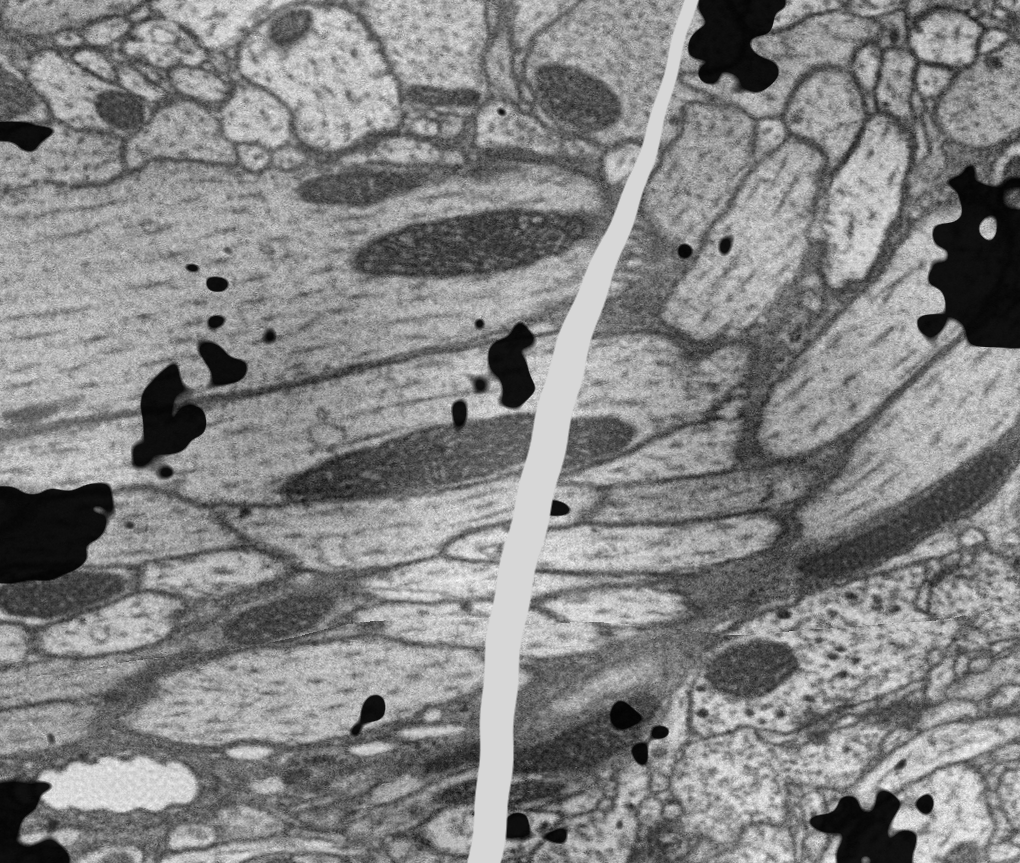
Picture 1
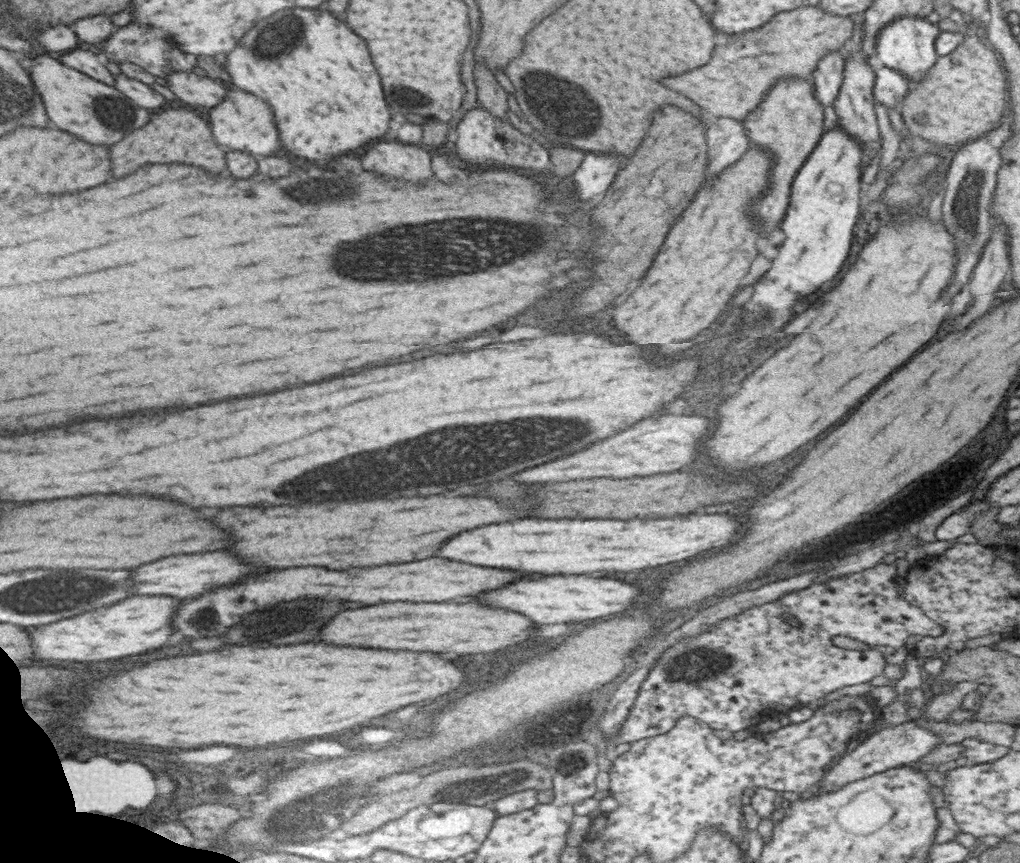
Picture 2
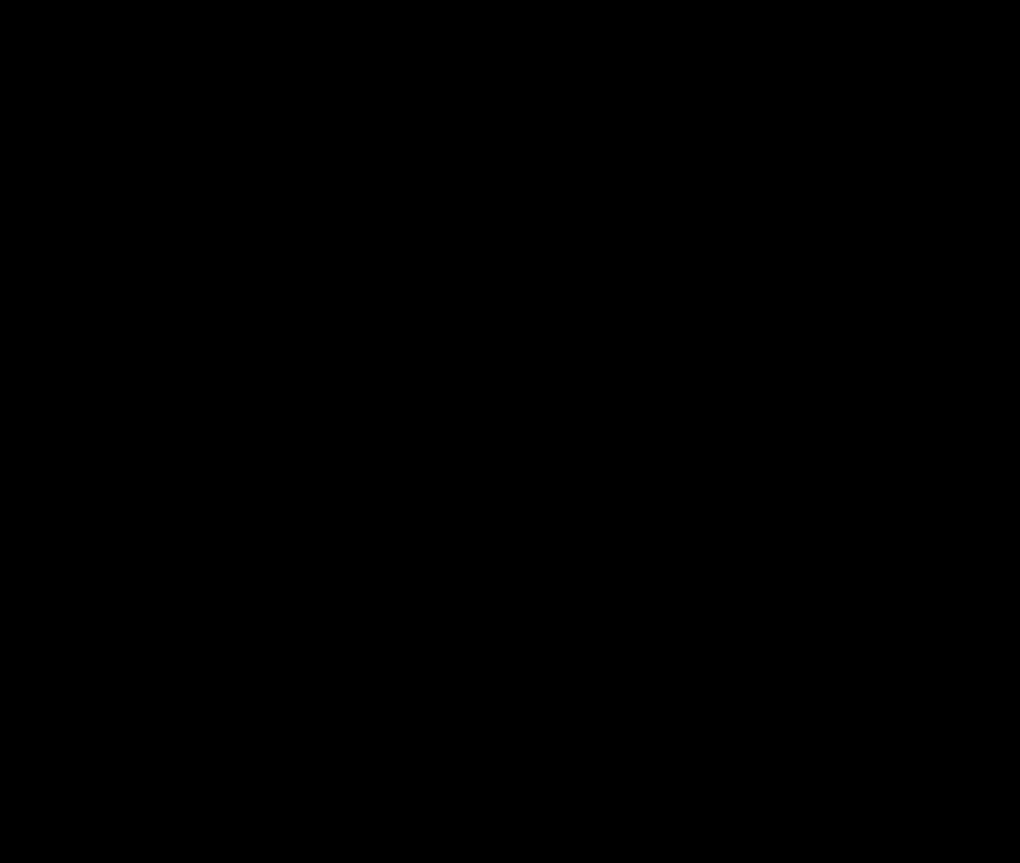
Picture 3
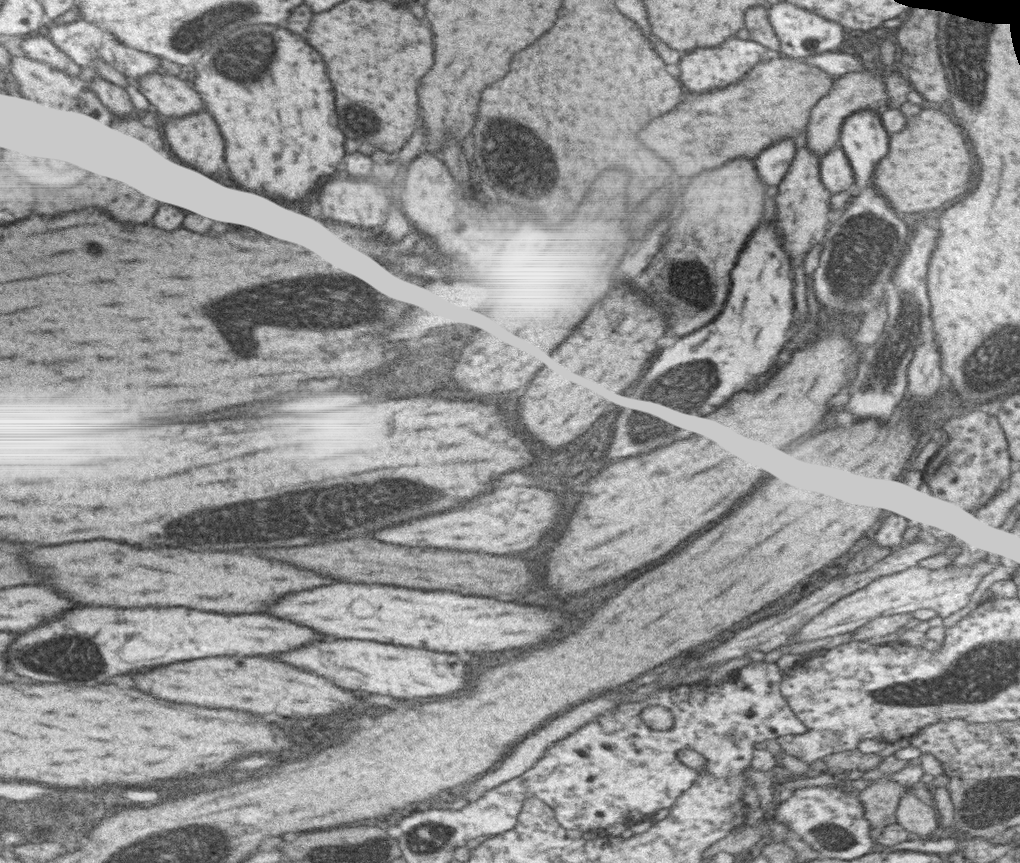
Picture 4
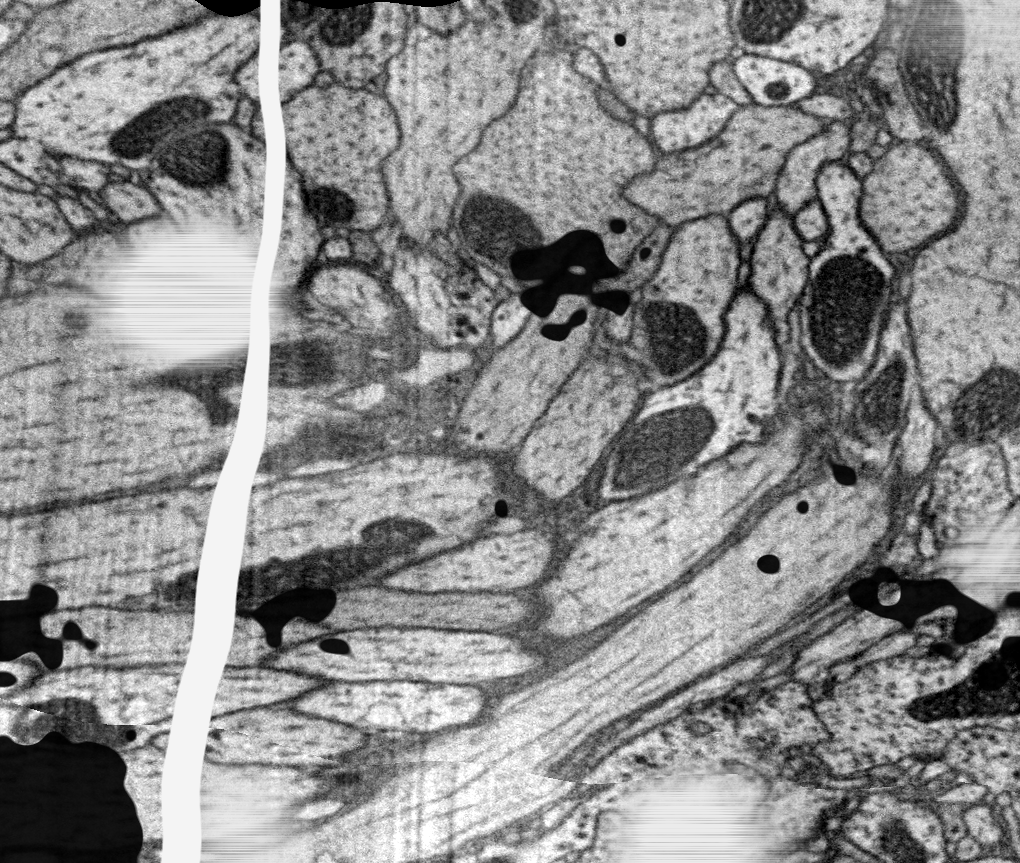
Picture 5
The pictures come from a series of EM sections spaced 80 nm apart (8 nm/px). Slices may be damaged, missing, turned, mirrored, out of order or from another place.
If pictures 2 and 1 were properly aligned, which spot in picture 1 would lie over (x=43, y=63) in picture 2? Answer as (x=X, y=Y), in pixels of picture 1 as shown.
(x=48, y=62)

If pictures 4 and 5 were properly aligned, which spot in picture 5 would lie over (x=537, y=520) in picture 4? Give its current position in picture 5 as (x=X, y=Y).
(x=552, y=557)

